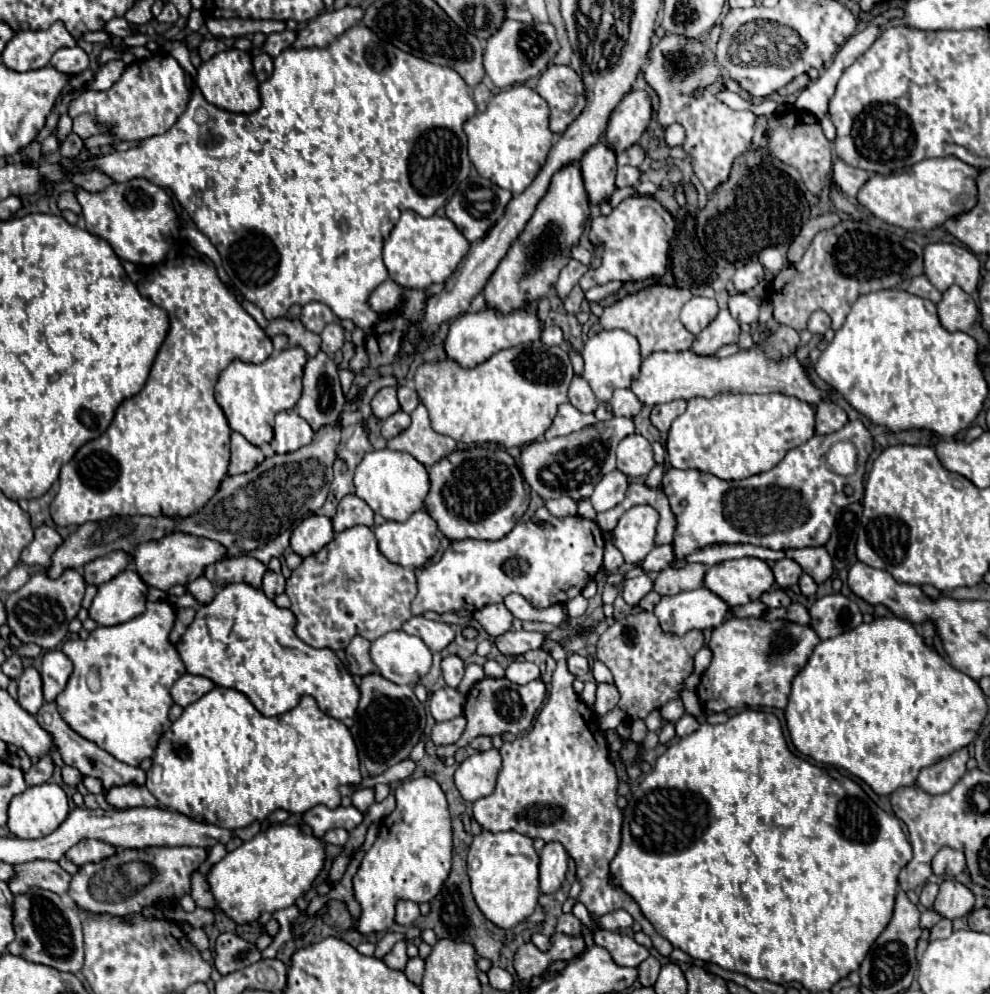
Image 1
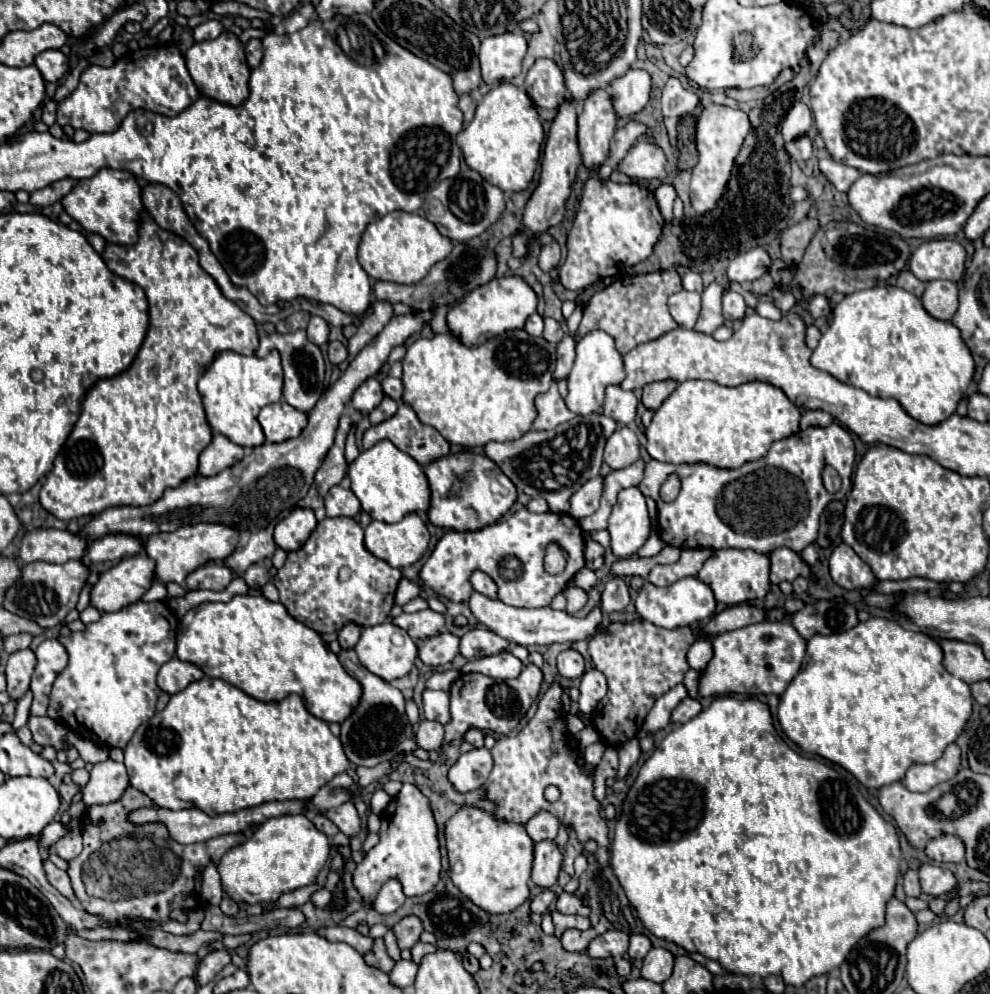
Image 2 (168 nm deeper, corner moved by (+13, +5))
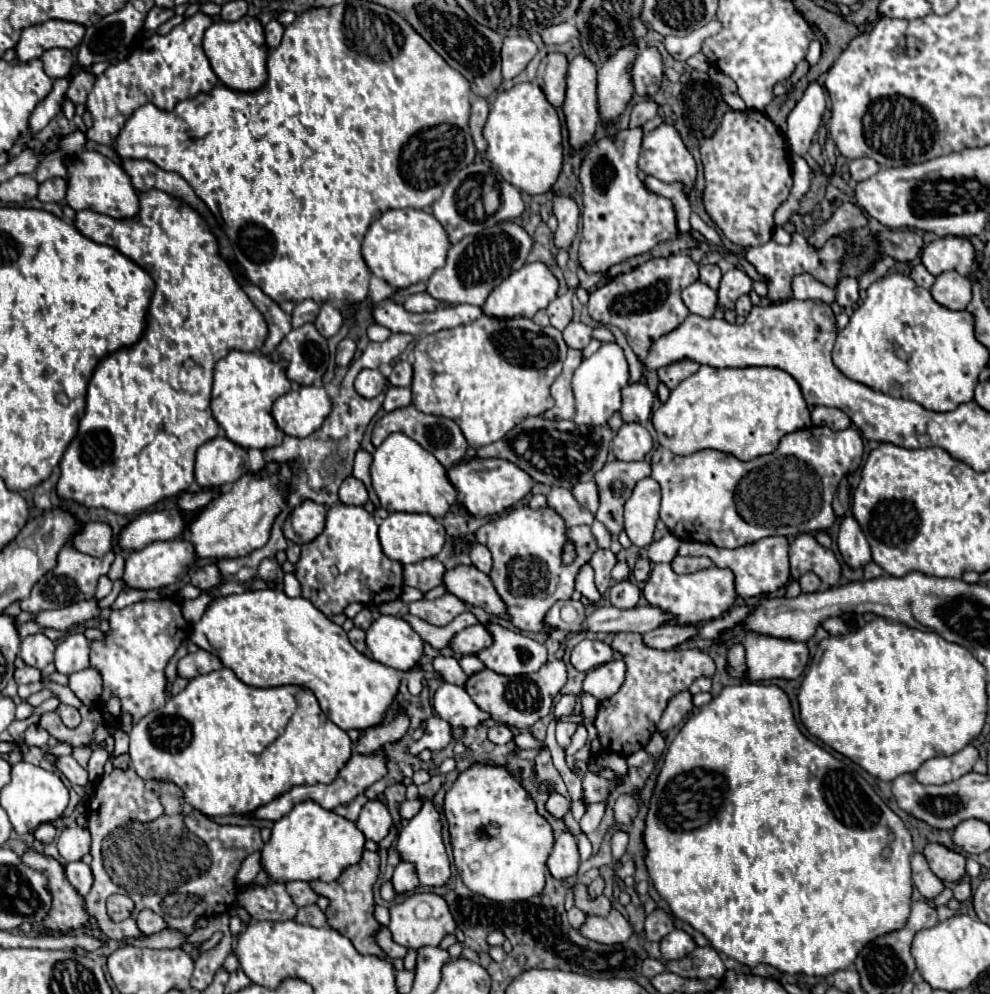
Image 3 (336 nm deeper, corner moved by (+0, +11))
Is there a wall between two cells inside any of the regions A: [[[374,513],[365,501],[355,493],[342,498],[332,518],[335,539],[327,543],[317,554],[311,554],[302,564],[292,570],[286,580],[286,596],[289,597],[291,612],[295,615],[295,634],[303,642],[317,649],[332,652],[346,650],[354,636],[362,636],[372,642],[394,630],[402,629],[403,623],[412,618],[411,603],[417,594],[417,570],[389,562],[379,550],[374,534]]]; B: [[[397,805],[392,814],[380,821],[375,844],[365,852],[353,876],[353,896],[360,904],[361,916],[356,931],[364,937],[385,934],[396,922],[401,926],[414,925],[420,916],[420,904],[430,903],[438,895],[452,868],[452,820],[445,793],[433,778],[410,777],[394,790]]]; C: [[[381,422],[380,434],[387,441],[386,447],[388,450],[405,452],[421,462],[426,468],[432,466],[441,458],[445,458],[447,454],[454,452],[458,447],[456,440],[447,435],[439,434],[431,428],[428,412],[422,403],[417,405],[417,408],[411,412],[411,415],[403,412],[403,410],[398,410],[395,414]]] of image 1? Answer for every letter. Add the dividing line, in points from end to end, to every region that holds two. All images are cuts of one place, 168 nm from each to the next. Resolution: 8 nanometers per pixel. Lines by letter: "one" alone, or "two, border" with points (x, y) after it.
A: two, border (372, 530), (366, 525), (353, 525), (336, 533)
B: two, border (419, 905), (414, 900), (401, 899), (395, 905), (394, 922)
C: two, border (410, 415), (408, 426), (387, 441)

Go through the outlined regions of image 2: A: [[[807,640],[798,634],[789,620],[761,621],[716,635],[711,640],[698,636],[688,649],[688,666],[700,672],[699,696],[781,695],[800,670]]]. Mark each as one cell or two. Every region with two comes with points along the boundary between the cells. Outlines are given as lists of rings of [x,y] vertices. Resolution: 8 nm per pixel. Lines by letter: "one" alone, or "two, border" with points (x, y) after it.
A: two, border (711, 640), (712, 655), (701, 672)

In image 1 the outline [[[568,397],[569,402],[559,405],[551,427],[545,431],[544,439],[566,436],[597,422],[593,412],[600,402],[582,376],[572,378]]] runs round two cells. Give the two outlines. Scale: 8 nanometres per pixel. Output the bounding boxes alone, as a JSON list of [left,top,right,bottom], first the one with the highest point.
[[568,376,600,414],[544,402,597,440]]

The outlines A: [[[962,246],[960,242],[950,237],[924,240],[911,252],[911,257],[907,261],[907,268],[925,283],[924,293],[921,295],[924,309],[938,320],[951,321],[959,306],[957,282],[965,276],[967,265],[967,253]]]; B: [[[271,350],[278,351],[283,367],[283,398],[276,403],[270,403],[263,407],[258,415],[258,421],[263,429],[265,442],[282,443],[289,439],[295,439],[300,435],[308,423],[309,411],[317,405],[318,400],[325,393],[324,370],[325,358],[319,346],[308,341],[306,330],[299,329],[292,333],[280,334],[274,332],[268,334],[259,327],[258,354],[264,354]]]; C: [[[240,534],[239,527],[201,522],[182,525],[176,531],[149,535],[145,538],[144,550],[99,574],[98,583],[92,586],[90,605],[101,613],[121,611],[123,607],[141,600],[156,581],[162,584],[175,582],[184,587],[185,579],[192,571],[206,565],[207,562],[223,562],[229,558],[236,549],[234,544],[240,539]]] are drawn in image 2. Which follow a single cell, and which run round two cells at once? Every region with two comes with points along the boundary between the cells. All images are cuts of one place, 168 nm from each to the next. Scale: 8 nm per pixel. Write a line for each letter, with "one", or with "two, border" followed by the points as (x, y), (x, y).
A: two, border (956, 282), (947, 279), (935, 279), (928, 280), (925, 283)
B: two, border (282, 398), (294, 407), (306, 414)
C: two, border (144, 550), (154, 562), (154, 574), (157, 580)

